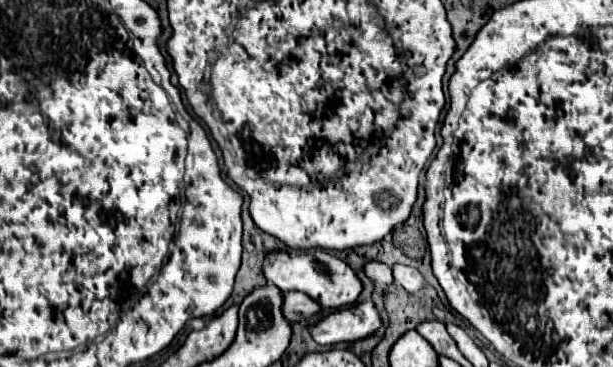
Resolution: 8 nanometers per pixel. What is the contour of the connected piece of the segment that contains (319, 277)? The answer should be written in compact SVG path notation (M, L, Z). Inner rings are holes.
M315 249L311 253L309 251L271 251L271 253L267 253L261 269L263 269L265 279L269 283L277 285L277 289L301 291L301 293L309 295L313 301L317 301L323 309L349 307L357 301L357 297L363 289L355 271L345 261L341 261L339 257L335 257L327 251L321 251L321 249ZM317 263L325 263L329 267L329 273L325 275L325 273L317 271Z

